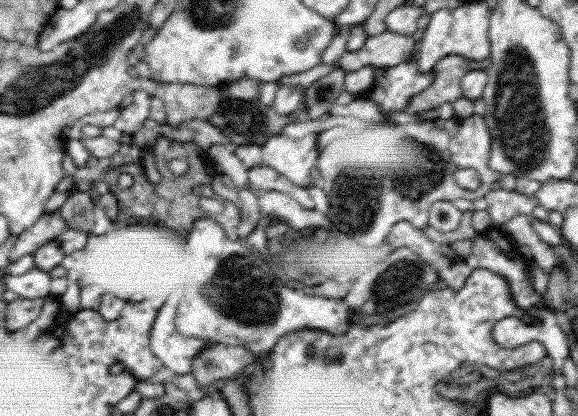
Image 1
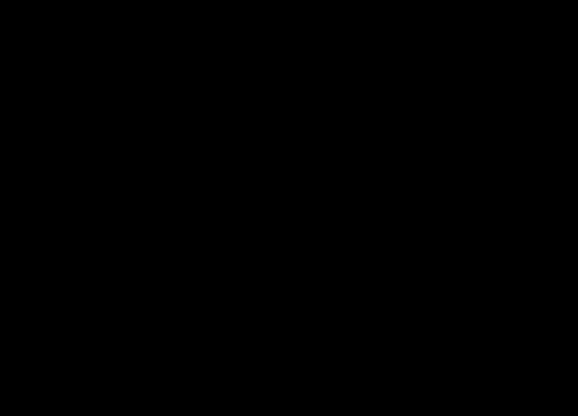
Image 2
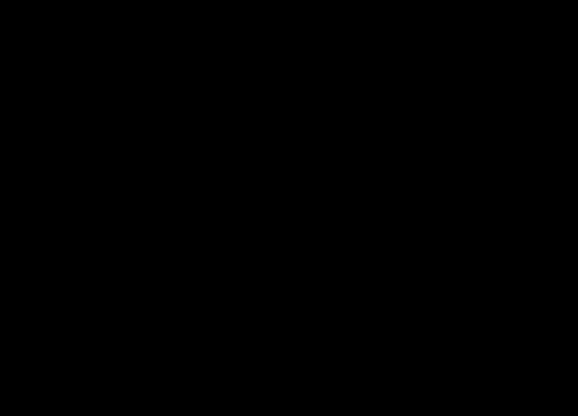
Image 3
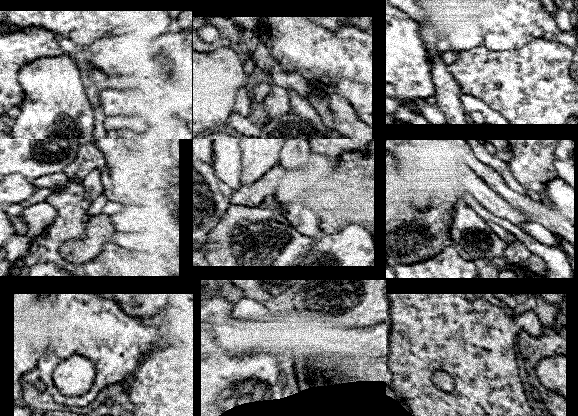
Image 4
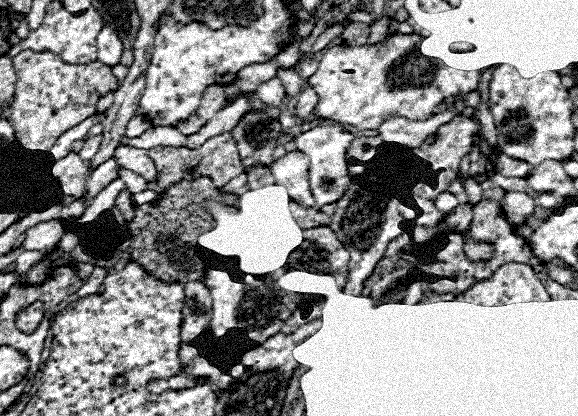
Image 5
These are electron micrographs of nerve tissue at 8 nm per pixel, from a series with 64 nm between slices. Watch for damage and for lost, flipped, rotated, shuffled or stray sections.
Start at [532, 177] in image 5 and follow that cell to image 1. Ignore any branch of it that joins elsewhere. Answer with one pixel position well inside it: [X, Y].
[556, 196]

